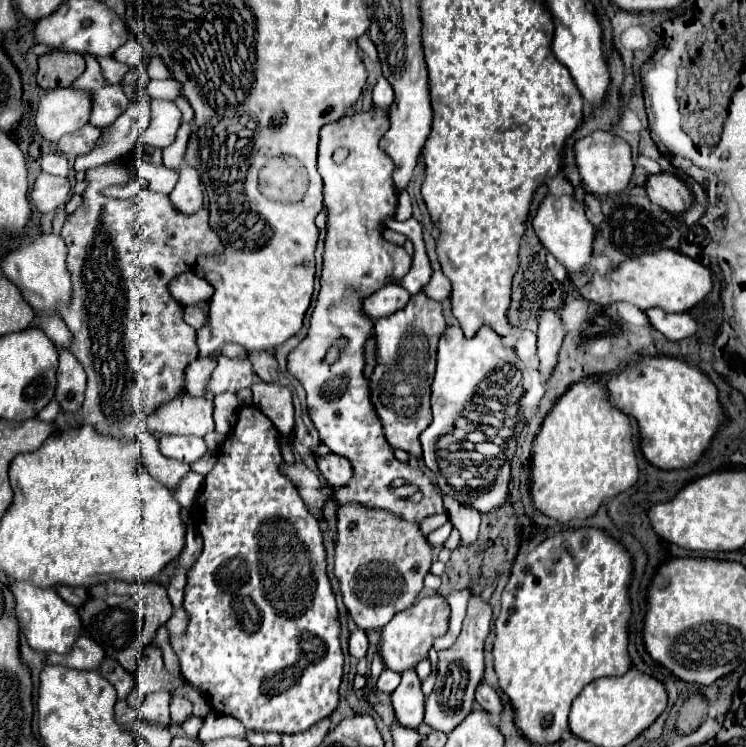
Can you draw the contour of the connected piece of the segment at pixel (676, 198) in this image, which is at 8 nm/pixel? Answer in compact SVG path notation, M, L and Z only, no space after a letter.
M666 172L650 174L646 180L646 192L654 204L658 204L670 214L686 212L692 200L692 194L684 186L684 182Z

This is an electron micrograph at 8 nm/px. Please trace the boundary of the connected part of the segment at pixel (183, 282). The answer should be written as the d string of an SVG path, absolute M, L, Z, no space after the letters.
M182 272L180 276L176 276L170 284L168 290L172 292L172 296L184 304L184 306L198 306L198 304L206 304L212 296L212 286L200 278L196 272Z

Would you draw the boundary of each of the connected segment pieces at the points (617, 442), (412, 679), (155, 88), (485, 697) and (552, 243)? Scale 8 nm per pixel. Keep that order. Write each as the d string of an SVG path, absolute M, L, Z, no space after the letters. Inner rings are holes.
M598 378L572 384L544 418L534 438L530 462L532 508L560 524L594 516L604 500L618 496L638 480L630 420L612 408L606 398L606 386Z
M416 670L402 672L402 682L392 694L392 706L404 728L416 728L424 720L424 694Z
M174 79L166 80L150 80L146 84L146 89L151 98L174 100L176 96L180 96L180 84L176 84ZM170 82L170 88L168 88Z
M482 681L476 688L475 699L490 714L490 718L496 722L502 712L502 702L500 702L497 692Z
M548 194L540 204L532 220L532 226L534 232L540 236L540 242L546 246L546 250L550 250L570 274L582 272L588 266L592 254L592 242L594 242L594 228L584 214L584 204L578 202L574 196Z

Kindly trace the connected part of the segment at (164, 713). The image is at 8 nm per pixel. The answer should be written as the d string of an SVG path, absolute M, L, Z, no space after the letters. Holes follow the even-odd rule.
M167 692L149 694L138 708L138 716L150 722L168 726L171 720L170 700L171 695ZM158 698L162 698L162 700L158 700Z

